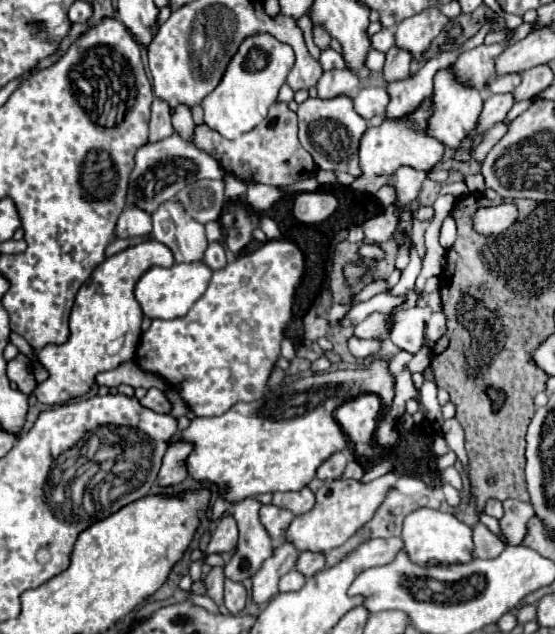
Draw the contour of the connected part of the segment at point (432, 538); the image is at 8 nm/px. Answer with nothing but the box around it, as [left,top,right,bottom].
[401,507,473,565]

